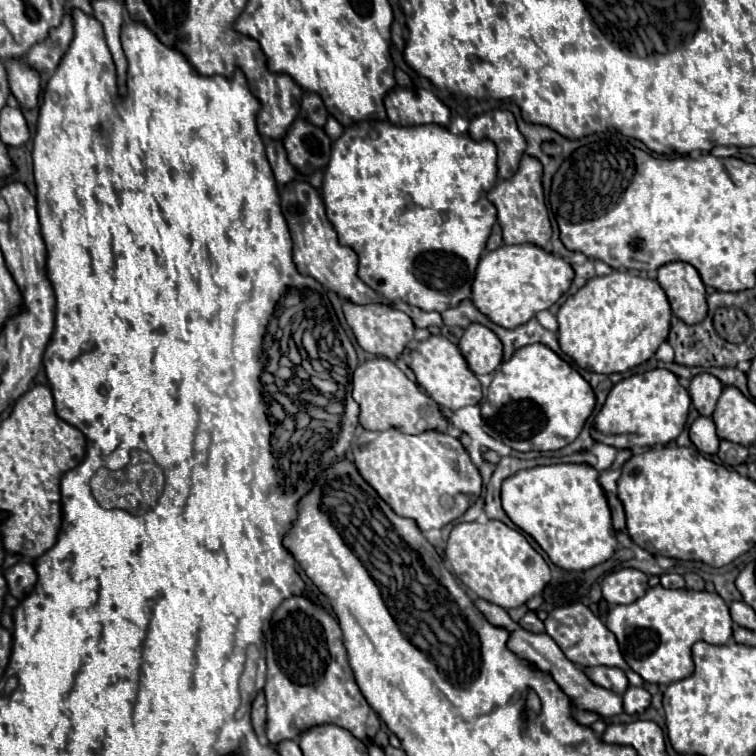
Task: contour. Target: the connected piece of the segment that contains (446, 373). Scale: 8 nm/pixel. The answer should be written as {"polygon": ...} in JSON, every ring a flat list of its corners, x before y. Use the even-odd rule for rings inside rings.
{"polygon":[[429,336,429,340,419,342,411,352,409,364,417,376,417,382,429,392,429,396,447,410,459,410,465,406,475,406,483,398,483,388,477,376,469,370,459,348,445,336]]}

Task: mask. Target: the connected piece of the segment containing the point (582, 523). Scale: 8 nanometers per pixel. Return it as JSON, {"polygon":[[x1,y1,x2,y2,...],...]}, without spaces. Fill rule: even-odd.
{"polygon":[[549,464,519,470,503,482,501,500,511,522,529,534,547,552,551,562,563,570,589,570,609,560,615,552,617,538,611,524,611,510,605,490,599,484,599,472,589,464]]}

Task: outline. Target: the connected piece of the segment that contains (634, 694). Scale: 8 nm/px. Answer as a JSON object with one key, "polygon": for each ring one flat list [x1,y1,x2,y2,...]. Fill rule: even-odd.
{"polygon":[[629,686,623,694,623,708,627,714,643,714,651,706,651,694,645,688]]}

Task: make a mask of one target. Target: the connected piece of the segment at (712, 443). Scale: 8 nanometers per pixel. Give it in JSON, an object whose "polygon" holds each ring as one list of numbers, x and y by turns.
{"polygon":[[699,416,691,428,689,428,689,438,693,446,703,452,703,454,715,454,719,448,719,436,715,432,715,424,707,416]]}

